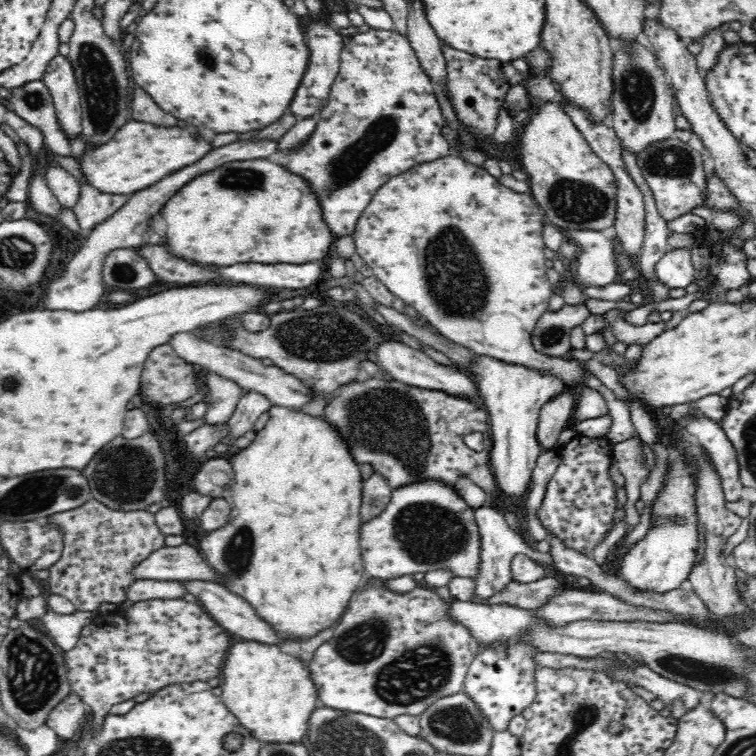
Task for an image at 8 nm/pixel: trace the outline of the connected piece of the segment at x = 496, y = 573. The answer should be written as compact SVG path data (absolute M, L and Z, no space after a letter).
M482 505L474 510L474 515L481 536L482 568L477 576L474 598L470 600L472 603L483 603L487 598L498 594L513 579L512 560L518 554L524 554L535 562L554 567L552 556L549 553L538 552L527 545L521 533L516 533L506 523L500 509Z

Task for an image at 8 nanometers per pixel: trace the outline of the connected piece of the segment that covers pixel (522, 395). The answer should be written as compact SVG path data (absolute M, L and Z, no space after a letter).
M473 353L472 360L466 364L469 374L473 376L483 398L483 407L489 414L491 440L493 443L490 454L490 465L494 469L498 482L498 491L510 496L524 496L529 492L531 478L538 458L543 454L537 440L537 425L539 412L543 406L554 397L560 396L566 390L567 383L553 375L553 372L543 372L520 364L510 364L490 356Z

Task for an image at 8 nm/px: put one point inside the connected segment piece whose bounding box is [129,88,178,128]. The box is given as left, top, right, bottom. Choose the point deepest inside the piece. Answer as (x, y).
(143, 108)

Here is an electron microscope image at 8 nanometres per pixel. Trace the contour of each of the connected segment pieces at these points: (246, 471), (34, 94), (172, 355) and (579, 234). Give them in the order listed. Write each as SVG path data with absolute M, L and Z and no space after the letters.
M274 406L269 408L268 422L260 432L255 434L255 440L244 450L234 452L230 458L235 481L231 485L234 493L231 504L231 513L228 522L218 530L207 532L200 542L200 554L220 576L226 578L226 587L232 592L250 600L252 606L256 606L258 616L264 616L266 622L270 622L275 630L280 632L285 640L306 640L312 638L320 631L330 628L342 612L349 606L349 602L357 593L366 574L362 566L362 556L360 556L360 504L362 504L362 474L354 458L350 456L348 444L342 440L340 431L330 421L326 421L323 416L312 417L303 411L295 411L284 406Z
M33 81L11 90L14 114L32 127L42 131L42 140L48 150L62 156L72 156L69 137L59 123L50 90L43 81Z
M158 345L146 359L141 374L142 395L161 405L180 403L198 393L196 375L169 345Z
M615 230L572 231L567 236L578 248L575 278L586 286L604 288L619 280L614 262Z

